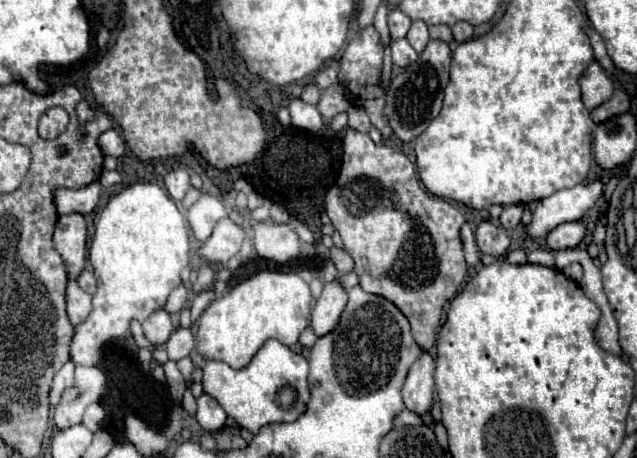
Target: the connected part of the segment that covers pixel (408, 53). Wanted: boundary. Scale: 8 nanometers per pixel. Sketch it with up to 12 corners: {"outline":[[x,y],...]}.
{"outline":[[407,38],[393,40],[391,58],[395,66],[409,66],[417,52]]}

